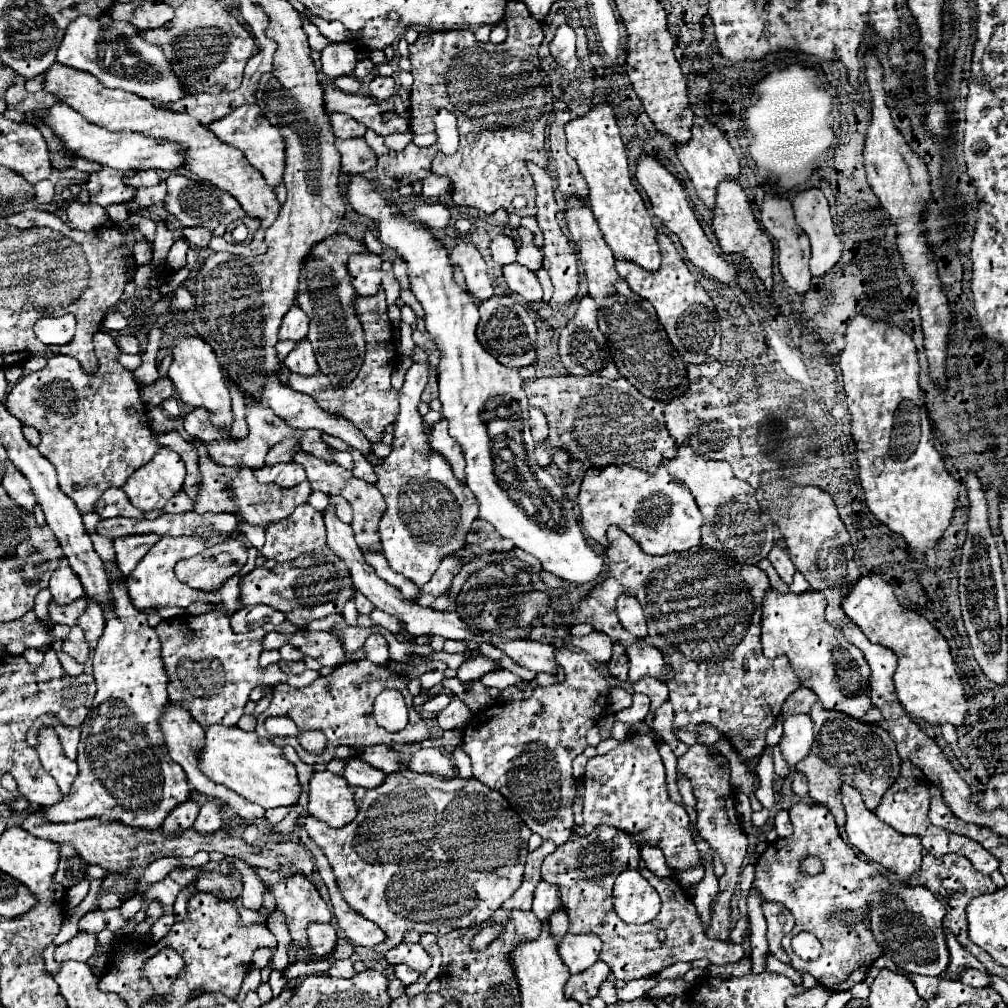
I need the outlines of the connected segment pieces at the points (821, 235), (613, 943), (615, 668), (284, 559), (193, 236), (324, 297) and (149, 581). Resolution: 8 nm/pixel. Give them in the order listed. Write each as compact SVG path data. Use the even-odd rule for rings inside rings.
M821 189L799 191L793 199L793 211L799 227L811 239L811 273L827 273L841 257L841 241L833 231L829 203Z
M615 829L615 837L609 841L593 839L593 833L591 835L575 833L567 839L567 843L559 845L551 855L547 855L541 865L541 877L557 885L561 891L561 901L569 915L569 931L595 933L603 941L599 959L611 967L617 979L631 981L649 977L677 961L695 961L707 957L713 965L727 965L739 961L741 957L747 957L741 945L707 939L695 903L687 895L687 891L671 877L657 877L649 869L639 869L639 861L641 853L639 845L635 843L635 837ZM627 869L639 869L641 875L651 883L651 887L657 889L663 903L659 915L645 925L629 925L623 919L619 919L619 915L613 909L611 901L613 883L617 875ZM661 929L667 933L665 941L657 939L657 933Z
M615 643L613 645L613 657L609 661L609 673L621 681L627 679L627 671L629 671L629 659L625 657L625 645Z
M299 505L289 517L277 521L277 523L269 523L263 527L267 533L267 541L261 549L261 555L267 559L275 559L277 563L291 563L293 559L301 557L301 555L309 555L309 553L319 553L323 551L325 545L325 525L323 525L323 515L313 509L311 505Z
M197 227L197 229L193 229L193 231L183 231L183 237L189 239L189 243L191 243L193 247L207 247L207 243L209 243L211 237L213 237L213 233L211 233L209 229Z
M335 233L311 249L309 257L305 257L305 271L301 271L299 277L297 305L309 317L307 339L315 349L319 371L333 379L333 383L353 381L353 377L361 369L361 361L365 355L363 327L353 313L355 289L349 281L349 271L345 269L349 255L365 251L367 249L359 241L353 241L343 233Z
M239 532L235 533L217 533L217 535L197 535L197 537L161 537L151 549L149 553L139 561L139 565L135 567L135 571L127 577L127 591L129 591L129 597L131 597L131 603L137 607L137 609L151 609L151 607L187 607L189 603L193 601L207 601L207 603L225 603L225 611L231 615L231 609L241 609L241 603L237 601L239 597L239 581L241 575L233 576L223 583L221 589L215 589L215 591L199 591L199 589L191 589L189 585L181 583L177 577L175 577L175 563L181 561L181 559L187 559L187 557L193 557L209 547L213 547L215 543L223 541L225 536L238 534L237 539L247 547L247 553L249 553L249 561L243 565L241 569L241 575L246 575L249 571L253 571L256 567L256 559L259 556L258 550L247 541L245 535L241 535Z

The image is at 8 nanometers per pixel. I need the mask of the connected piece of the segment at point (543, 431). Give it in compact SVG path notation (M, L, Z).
M533 407L529 409L529 425L531 425L531 435L533 435L535 445L545 443L545 439L547 439L547 421L545 421L545 415L539 409L533 409Z

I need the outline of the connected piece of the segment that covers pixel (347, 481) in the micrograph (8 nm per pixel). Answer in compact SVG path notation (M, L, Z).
M295 451L293 457L297 463L301 463L307 471L307 479L313 487L313 491L323 491L327 495L343 495L351 505L353 505L353 533L355 533L355 541L361 549L381 549L381 543L377 539L377 521L381 519L381 513L385 511L385 501L381 497L381 493L375 489L375 485L365 483L361 479L355 479L345 467L341 467L339 463L331 463L331 461L321 461L319 457L305 453L305 451Z

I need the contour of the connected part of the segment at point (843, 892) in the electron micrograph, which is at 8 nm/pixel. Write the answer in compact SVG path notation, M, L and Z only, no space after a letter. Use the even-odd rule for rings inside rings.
M797 803L789 809L789 815L793 835L769 843L769 847L759 855L753 887L759 889L763 899L783 903L795 917L793 931L783 939L783 949L791 957L791 967L799 973L811 973L829 991L849 991L855 983L865 979L873 959L881 955L869 929L869 913L865 905L869 903L871 893L889 893L889 881L875 865L863 861L861 855L841 839L835 817L829 809ZM809 857L821 861L821 873L801 873L801 863ZM801 931L811 931L821 941L825 957L815 963L805 963L791 951L791 937Z

